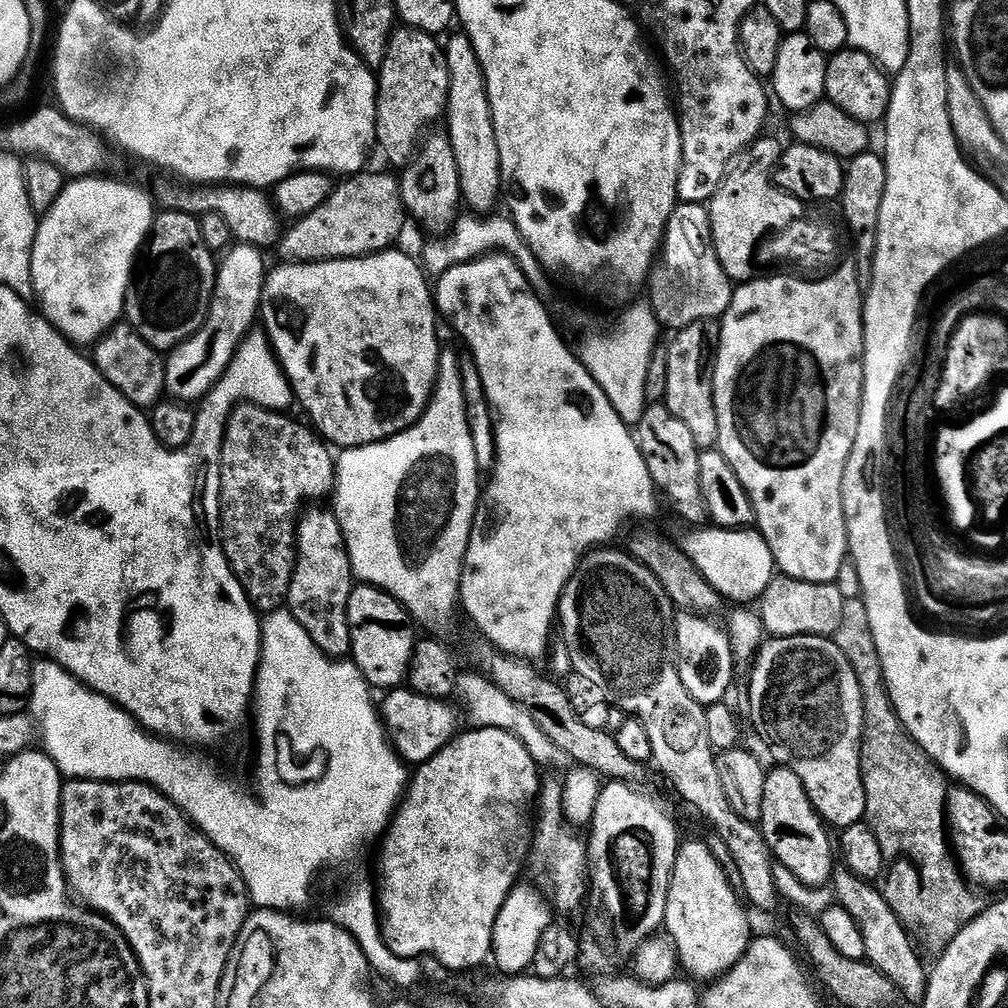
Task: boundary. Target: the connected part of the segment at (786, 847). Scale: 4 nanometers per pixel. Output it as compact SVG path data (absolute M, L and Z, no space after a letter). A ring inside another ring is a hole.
M772 766L767 769L758 827L771 855L779 864L786 866L786 870L794 870L794 874L803 884L824 886L833 879L834 844L833 841L832 844L828 841L829 829L817 814L815 806L808 797L808 791L805 790L798 774L794 774L794 770L783 766Z

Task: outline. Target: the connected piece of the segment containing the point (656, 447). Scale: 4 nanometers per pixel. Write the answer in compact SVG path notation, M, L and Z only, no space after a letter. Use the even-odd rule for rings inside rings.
M660 402L649 403L636 423L636 437L641 451L648 451L646 459L653 485L668 494L677 514L684 520L698 526L707 521L707 508L700 484L700 449L693 432L678 419L667 405Z

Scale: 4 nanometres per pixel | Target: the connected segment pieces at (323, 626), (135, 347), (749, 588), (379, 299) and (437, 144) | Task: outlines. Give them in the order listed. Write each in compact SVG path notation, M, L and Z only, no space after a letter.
M312 506L308 513L299 517L296 526L296 557L292 569L292 577L288 582L288 595L286 597L287 611L310 634L314 646L318 646L324 653L333 658L344 658L352 651L350 626L348 625L348 603L354 587L352 563L348 557L348 550L344 546L344 535L340 523L336 521L335 511L328 512L324 506Z
M129 325L112 326L99 337L94 348L96 350L94 354L92 353L92 360L99 369L100 375L110 381L133 405L150 408L161 399L165 391L165 361L159 351L137 336Z
M700 526L682 540L682 547L690 562L704 575L705 582L725 601L733 600L736 606L759 601L777 571L770 546L756 530Z
M385 250L343 259L322 259L313 263L284 262L280 264L281 268L276 268L273 272L271 269L264 278L258 315L261 321L264 319L263 331L267 333L276 359L279 360L279 364L292 385L295 399L308 411L309 418L307 417L307 419L329 445L340 450L387 440L388 437L395 436L396 433L415 424L424 409L428 407L432 390L436 385L442 345L440 345L439 338L436 337L438 313L434 292L430 287L430 280L428 284L427 278L429 279L429 277L426 275L425 269L417 261L416 265L406 253L396 251Z
M447 135L432 136L419 145L418 151L399 173L400 199L409 213L420 219L428 234L444 234L452 228L462 208L459 170L455 164L454 150Z

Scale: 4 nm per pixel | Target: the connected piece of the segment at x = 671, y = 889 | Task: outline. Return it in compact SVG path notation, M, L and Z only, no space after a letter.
M685 839L679 845L676 861L672 863L672 874L668 882L668 891L664 900L664 924L668 927L667 939L672 941L678 957L678 964L689 977L697 981L711 982L724 975L743 956L750 943L748 936L748 916L744 913L741 897L737 889L729 883L723 867L718 864L714 854L699 839Z

